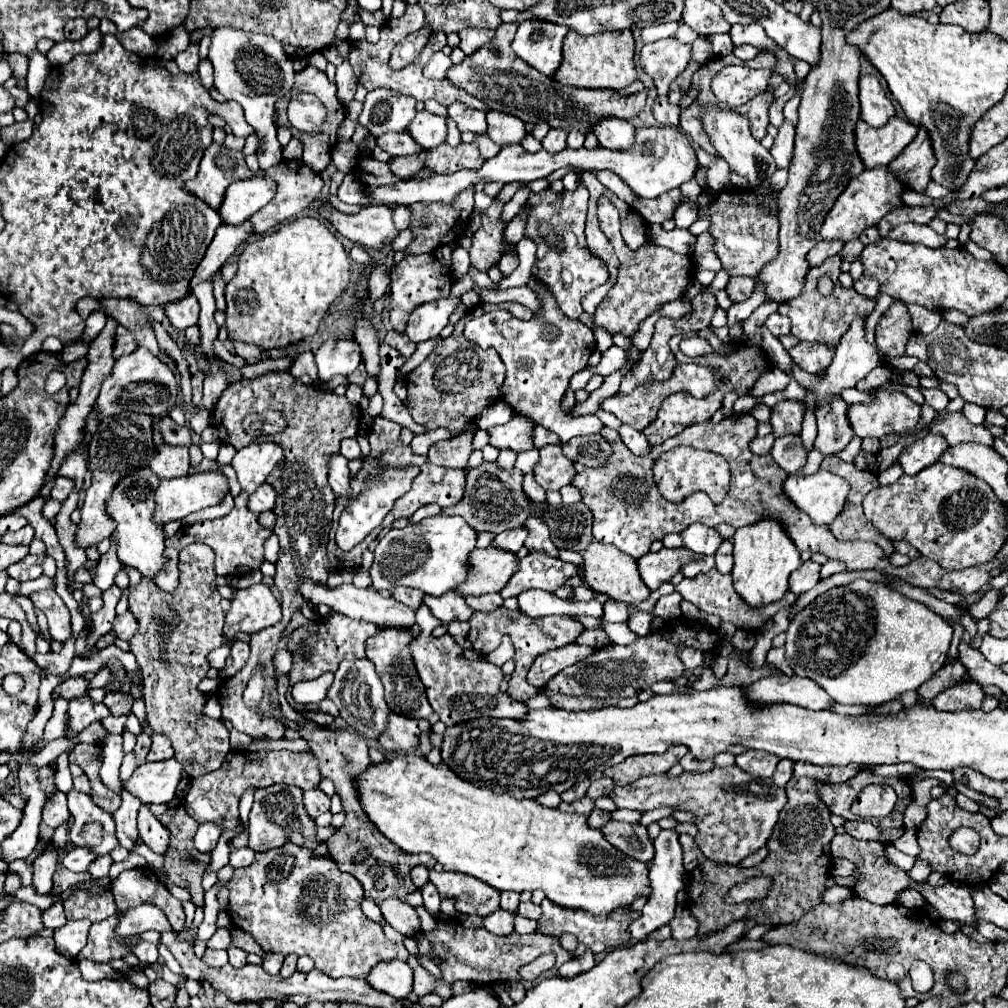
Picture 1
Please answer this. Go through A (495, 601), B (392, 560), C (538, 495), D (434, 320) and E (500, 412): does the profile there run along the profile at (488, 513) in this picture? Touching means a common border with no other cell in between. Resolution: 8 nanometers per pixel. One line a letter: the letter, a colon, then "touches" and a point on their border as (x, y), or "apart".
A: apart
B: touches (463, 518)
C: touches (522, 487)
D: apart
E: apart

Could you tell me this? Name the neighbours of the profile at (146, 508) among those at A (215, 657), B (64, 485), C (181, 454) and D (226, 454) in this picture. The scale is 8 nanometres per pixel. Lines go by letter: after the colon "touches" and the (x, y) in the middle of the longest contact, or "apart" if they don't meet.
A: apart
B: apart
C: touches (154, 473)
D: apart

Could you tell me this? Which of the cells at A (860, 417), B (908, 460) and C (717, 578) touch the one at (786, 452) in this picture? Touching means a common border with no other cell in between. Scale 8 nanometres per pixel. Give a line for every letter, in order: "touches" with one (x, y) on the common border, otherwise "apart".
A: apart
B: apart
C: apart

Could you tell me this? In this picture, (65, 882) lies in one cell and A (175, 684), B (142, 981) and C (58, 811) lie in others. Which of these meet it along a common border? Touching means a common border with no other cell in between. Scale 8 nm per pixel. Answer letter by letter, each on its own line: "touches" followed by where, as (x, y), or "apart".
A: apart
B: apart
C: apart

